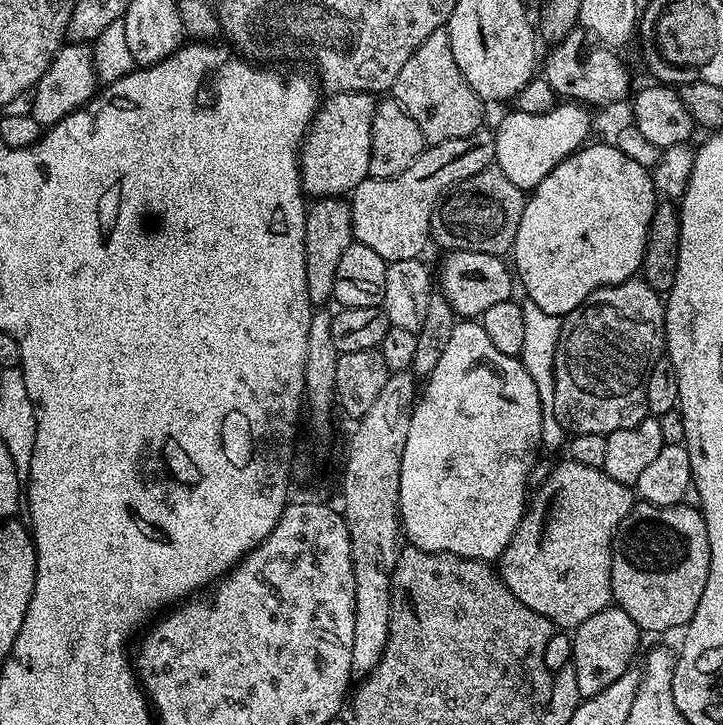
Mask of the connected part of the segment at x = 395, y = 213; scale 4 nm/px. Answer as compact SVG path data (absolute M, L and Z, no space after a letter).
M482 126L474 134L466 138L454 138L441 144L428 144L418 158L402 174L385 180L363 180L350 194L352 206L352 239L362 246L370 246L374 254L378 254L389 262L398 259L421 259L424 247L430 244L432 235L432 212L442 197L455 184L478 174L482 170L493 167L496 159L496 133L491 127Z

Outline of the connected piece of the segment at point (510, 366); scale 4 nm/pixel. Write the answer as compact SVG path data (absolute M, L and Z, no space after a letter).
M472 318L454 324L442 358L424 385L410 418L406 450L402 450L403 535L411 547L427 552L499 561L518 530L530 496L528 475L536 448L541 447L538 390L520 359L501 354Z

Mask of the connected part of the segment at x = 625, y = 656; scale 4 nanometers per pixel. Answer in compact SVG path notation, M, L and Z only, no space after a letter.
M615 606L602 609L594 618L586 618L571 633L572 666L578 674L578 690L581 697L587 698L606 690L610 682L618 682L627 668L633 667L636 647L640 644L642 633L640 628L626 614Z

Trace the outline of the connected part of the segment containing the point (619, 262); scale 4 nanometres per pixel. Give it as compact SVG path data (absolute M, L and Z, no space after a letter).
M615 143L591 144L566 157L539 186L531 189L524 202L522 222L518 222L518 234L510 253L519 287L520 284L524 287L523 295L532 300L534 306L546 310L546 314L561 318L569 316L599 288L631 280L641 271L648 227L658 203L649 169L638 166L634 158L626 158Z

